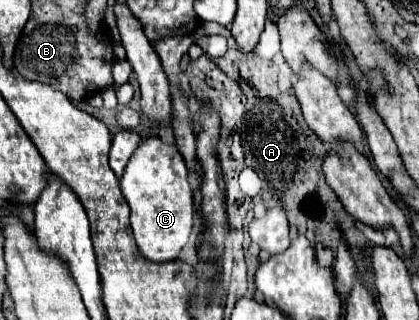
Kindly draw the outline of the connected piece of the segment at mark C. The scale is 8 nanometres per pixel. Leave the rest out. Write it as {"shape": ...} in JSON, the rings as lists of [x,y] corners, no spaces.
{"shape":[[[149,137],[145,139],[133,157],[129,159],[125,173],[121,177],[121,191],[131,207],[131,229],[133,237],[137,241],[137,247],[141,255],[153,263],[165,263],[179,259],[181,249],[187,245],[191,229],[193,229],[193,217],[195,217],[195,207],[193,207],[193,193],[187,183],[187,167],[185,161],[177,149],[177,145],[165,143],[159,137]]]}

